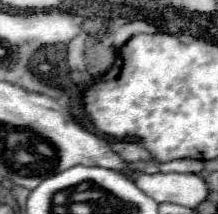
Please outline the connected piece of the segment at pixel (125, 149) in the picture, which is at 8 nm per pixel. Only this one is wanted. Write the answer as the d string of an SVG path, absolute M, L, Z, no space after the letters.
M113 141L113 143L111 143L111 149L113 149L123 161L139 161L139 159L149 161L149 159L151 159L151 155L147 155L147 151L145 151L139 143L135 143L135 141Z

